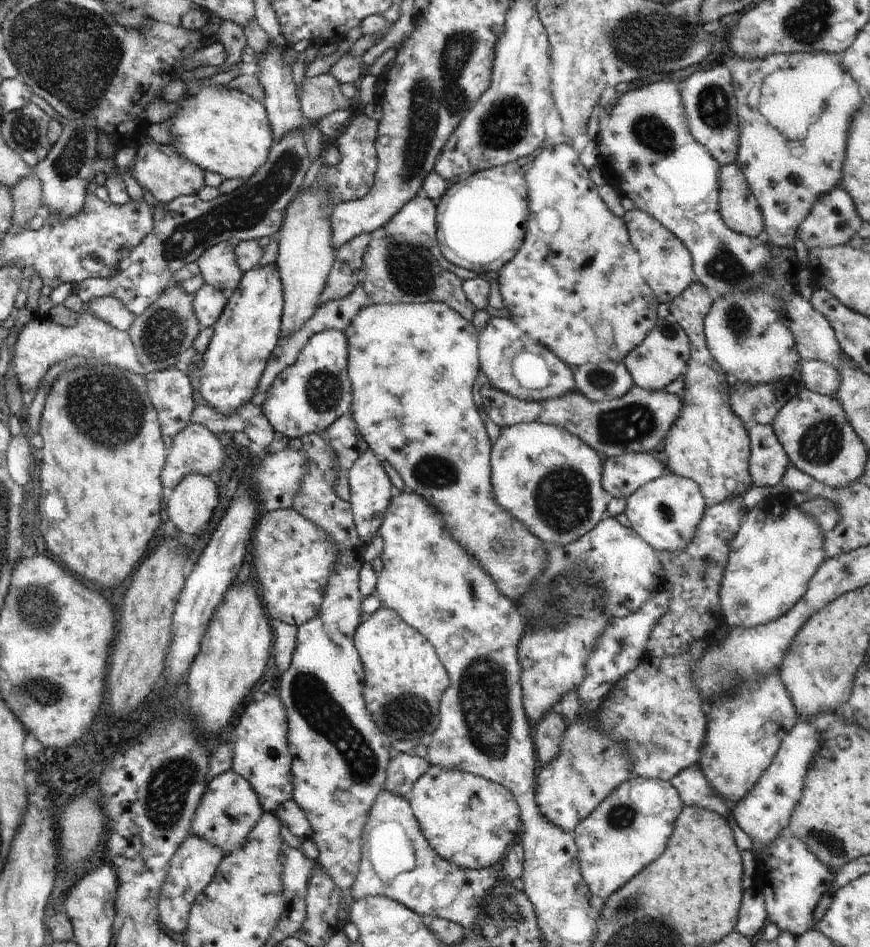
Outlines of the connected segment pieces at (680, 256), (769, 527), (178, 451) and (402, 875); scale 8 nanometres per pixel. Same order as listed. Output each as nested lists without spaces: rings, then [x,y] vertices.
[[[634,208],[626,211],[623,219],[630,240],[641,258],[639,271],[642,278],[648,283],[659,303],[674,300],[695,282],[690,251],[665,226],[643,210]]]
[[[778,496],[766,498],[748,513],[731,540],[731,549],[718,591],[725,624],[749,629],[768,624],[787,613],[808,590],[810,579],[825,561],[824,530],[816,520],[803,513],[796,505],[781,506]]]
[[[191,422],[180,429],[172,438],[173,444],[168,451],[168,456],[161,472],[163,486],[173,490],[186,475],[196,473],[210,477],[214,472],[220,471],[222,464],[224,464],[224,458],[226,458],[220,438],[220,436],[212,434],[206,427],[198,423]]]
[[[383,791],[371,806],[361,838],[359,871],[350,892],[355,900],[380,895],[401,902],[423,917],[440,917],[472,931],[482,912],[482,904],[489,890],[501,879],[494,867],[467,869],[443,859],[423,837],[422,829],[412,812],[409,801],[394,793]]]

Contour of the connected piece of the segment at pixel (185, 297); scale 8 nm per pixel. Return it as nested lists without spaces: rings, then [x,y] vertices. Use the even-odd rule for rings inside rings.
[[[174,283],[166,287],[162,296],[159,296],[146,312],[136,316],[127,333],[145,372],[153,373],[174,367],[178,362],[178,356],[193,346],[196,337],[205,328],[194,314],[193,297],[181,284]]]

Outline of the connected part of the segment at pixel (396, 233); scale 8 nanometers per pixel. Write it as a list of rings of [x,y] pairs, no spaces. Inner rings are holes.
[[[416,196],[407,202],[379,233],[386,234],[396,242],[427,248],[443,269],[454,272],[458,268],[454,268],[438,248],[436,211],[437,207],[432,199]]]

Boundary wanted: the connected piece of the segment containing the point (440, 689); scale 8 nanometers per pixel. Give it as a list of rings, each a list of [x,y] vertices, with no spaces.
[[[382,606],[369,620],[357,626],[353,643],[363,664],[365,680],[363,692],[366,708],[370,711],[372,720],[384,734],[392,738],[392,741],[421,740],[413,753],[428,761],[427,738],[438,728],[439,704],[444,691],[450,684],[447,670],[438,658],[434,647],[418,630],[404,622],[395,610]]]

